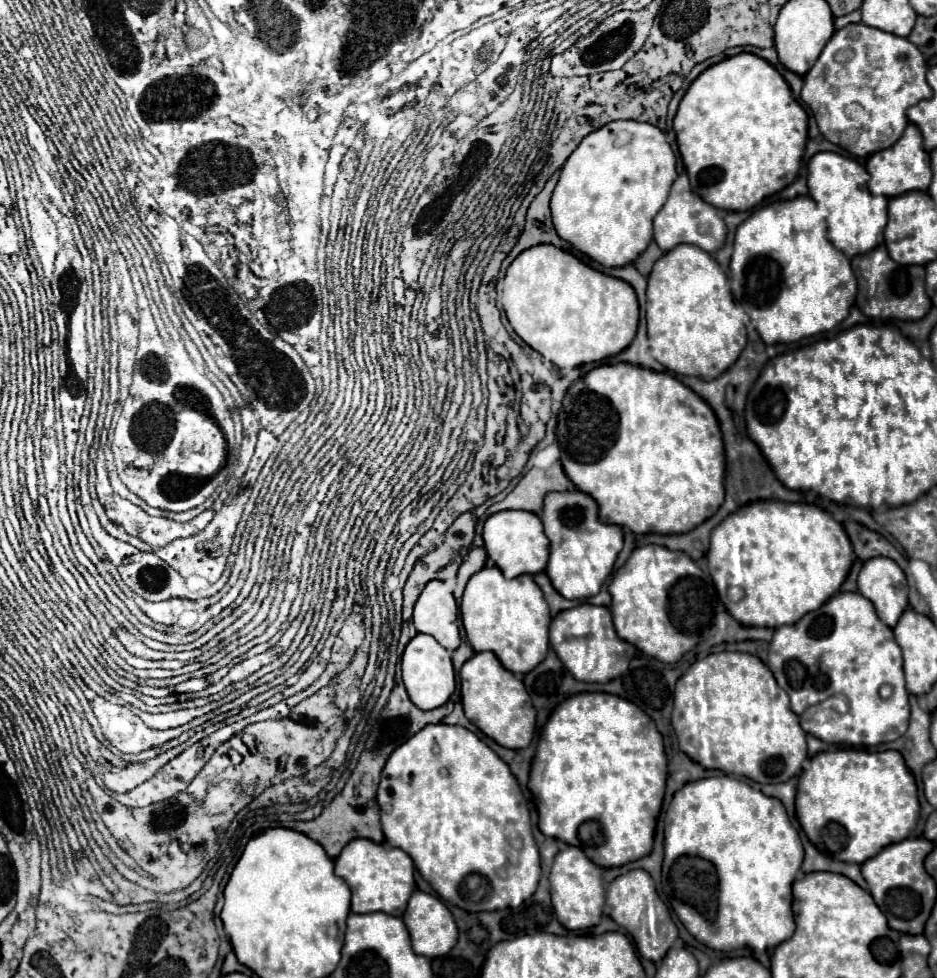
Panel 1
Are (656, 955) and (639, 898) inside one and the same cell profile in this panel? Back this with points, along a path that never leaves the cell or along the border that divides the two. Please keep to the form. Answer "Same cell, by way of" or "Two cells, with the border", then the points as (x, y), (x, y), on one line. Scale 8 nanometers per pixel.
Same cell, by way of (651, 952), (636, 932)

